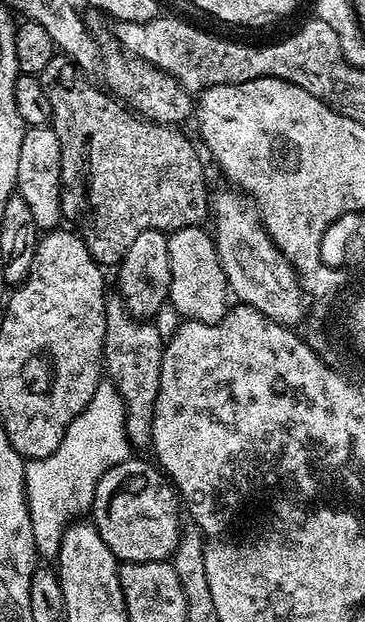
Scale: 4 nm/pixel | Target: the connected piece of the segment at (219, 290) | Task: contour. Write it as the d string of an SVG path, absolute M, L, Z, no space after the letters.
M188 226L174 230L168 235L169 259L171 260L171 284L168 301L176 308L182 319L191 322L218 322L230 309L231 295L217 246L212 233L201 226Z

